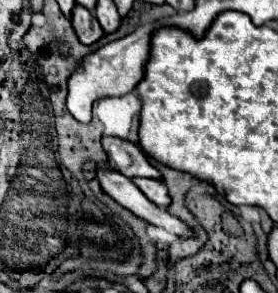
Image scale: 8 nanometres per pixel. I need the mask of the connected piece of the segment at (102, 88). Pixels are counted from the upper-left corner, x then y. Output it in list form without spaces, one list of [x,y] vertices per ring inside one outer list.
[[[159,23],[143,25],[143,27],[135,29],[133,33],[125,35],[123,39],[115,39],[115,41],[95,49],[93,53],[85,55],[79,61],[77,69],[67,79],[67,87],[69,87],[69,91],[67,91],[67,109],[73,113],[73,117],[77,121],[81,121],[81,123],[91,121],[91,105],[97,99],[101,99],[101,97],[119,97],[119,95],[125,95],[125,93],[135,89],[135,85],[143,77],[145,59],[149,57],[149,35],[157,25]]]

